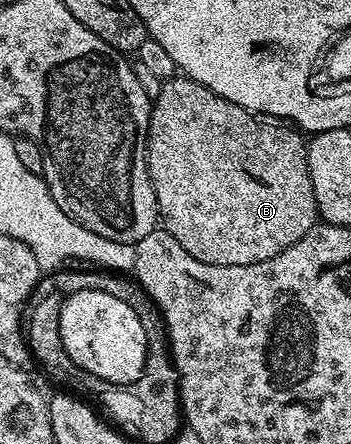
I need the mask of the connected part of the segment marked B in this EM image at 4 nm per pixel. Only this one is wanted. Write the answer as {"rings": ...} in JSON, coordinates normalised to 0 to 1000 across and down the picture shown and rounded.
{"rings":[[[536,173],[467,180],[453,218],[433,225],[430,232],[425,320],[413,324],[413,360],[425,383],[425,405],[447,446],[447,482],[467,518],[484,520],[499,534],[499,543],[510,543],[510,552],[521,552],[521,561],[533,561],[533,570],[544,570],[544,579],[556,579],[590,597],[726,597],[738,588],[761,588],[772,579],[806,570],[806,561],[840,552],[840,543],[860,538],[883,516],[903,509],[909,486],[897,426],[886,417],[886,390],[875,363],[877,342],[872,306],[855,293],[823,282],[803,282],[789,273],[758,273],[724,252],[704,248],[701,241],[670,236],[670,227],[647,227],[647,218],[624,218],[624,209],[590,200],[590,191],[567,191],[567,182]]]}

